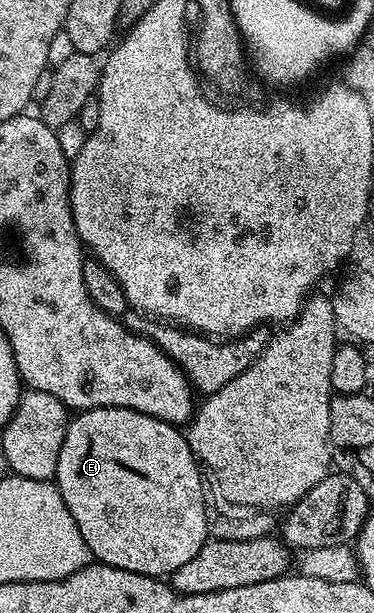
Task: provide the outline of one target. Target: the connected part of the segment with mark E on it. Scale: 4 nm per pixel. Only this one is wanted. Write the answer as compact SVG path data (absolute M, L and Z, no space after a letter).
M99 407L81 411L69 422L54 482L93 560L139 575L170 577L210 538L203 478L201 464L179 426L125 407Z

